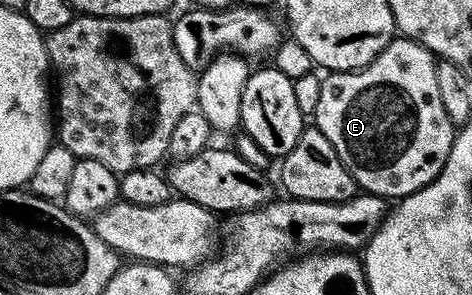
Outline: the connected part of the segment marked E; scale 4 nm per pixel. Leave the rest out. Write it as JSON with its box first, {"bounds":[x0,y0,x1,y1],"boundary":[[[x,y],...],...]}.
{"bounds":[315,36,454,199],"boundary":[[[397,36],[366,67],[349,73],[329,72],[323,78],[315,128],[330,139],[338,159],[363,192],[385,199],[409,197],[442,171],[454,126],[442,107],[436,62],[429,49]]]}

